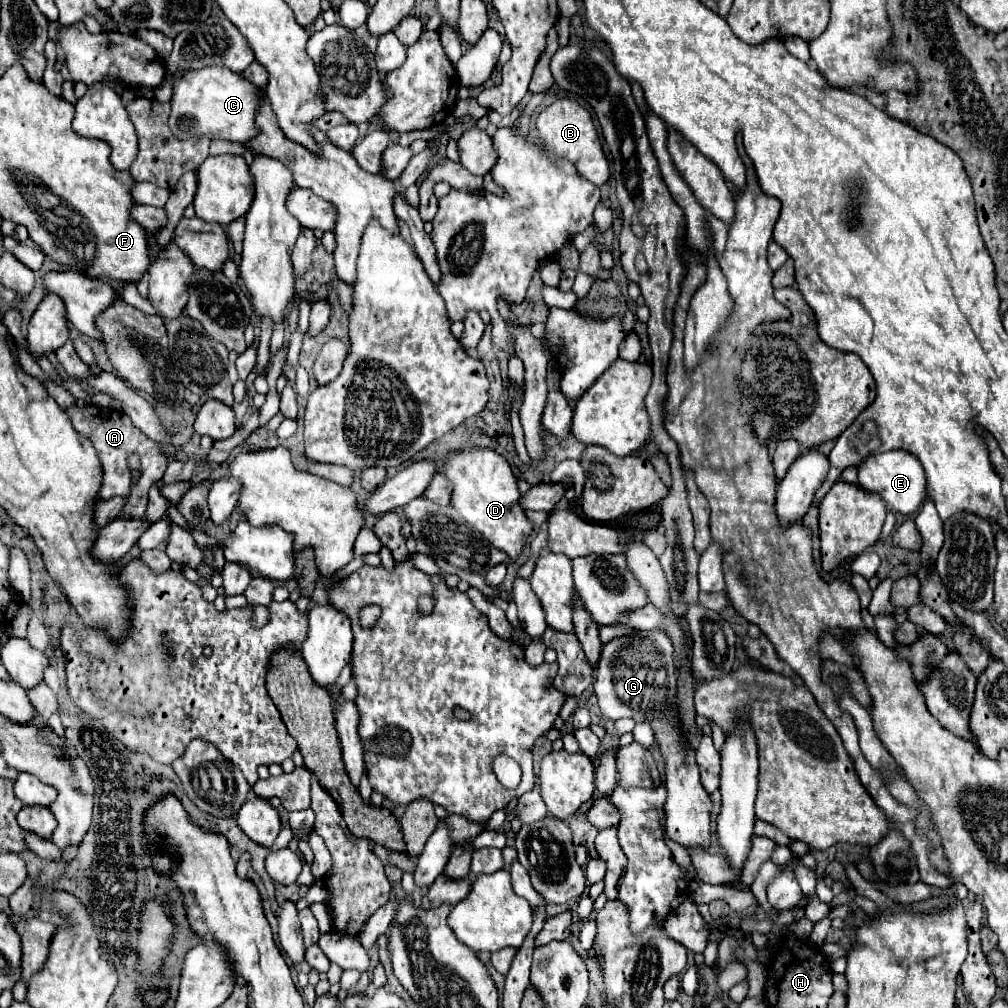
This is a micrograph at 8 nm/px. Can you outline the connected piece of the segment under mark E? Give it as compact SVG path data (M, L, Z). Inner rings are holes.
M886 451L880 455L868 457L858 467L858 485L866 491L874 491L882 497L888 509L904 515L916 513L926 501L926 477L920 461L906 451Z

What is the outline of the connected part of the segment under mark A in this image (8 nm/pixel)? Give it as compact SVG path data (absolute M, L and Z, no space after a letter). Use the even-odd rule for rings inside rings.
M72 405L66 409L68 419L72 421L76 431L82 431L82 435L86 439L92 441L98 459L102 463L102 485L98 491L98 499L112 499L112 497L124 497L124 509L122 509L122 517L144 517L146 511L146 503L148 503L148 491L150 487L162 479L168 461L166 457L160 453L158 445L148 439L144 433L140 433L140 429L136 429L130 421L128 415L124 415L122 411L108 411L108 409L100 409L94 405ZM130 455L140 455L140 465L142 465L142 475L138 477L138 481L132 481L132 473L128 471L128 457Z

